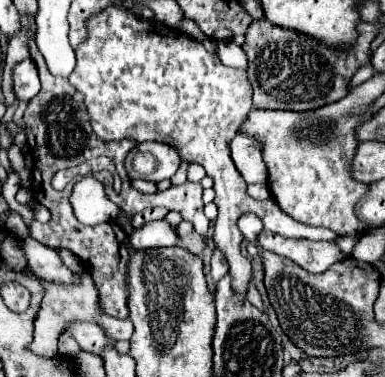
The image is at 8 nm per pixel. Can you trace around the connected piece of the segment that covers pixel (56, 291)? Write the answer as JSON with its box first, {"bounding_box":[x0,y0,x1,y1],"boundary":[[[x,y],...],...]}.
{"bounding_box":[29,273,131,358],"boundary":[[[81,273],[81,285],[53,285],[53,283],[45,283],[45,297],[41,303],[41,309],[37,313],[37,319],[34,322],[33,341],[29,344],[29,350],[38,356],[52,358],[60,356],[58,351],[58,337],[63,329],[63,325],[67,325],[73,319],[79,321],[93,321],[97,325],[101,325],[109,337],[113,337],[115,341],[119,339],[129,339],[129,327],[131,327],[131,319],[117,319],[117,317],[109,317],[99,313],[97,307],[97,289],[91,281],[91,277],[87,273]]]}

